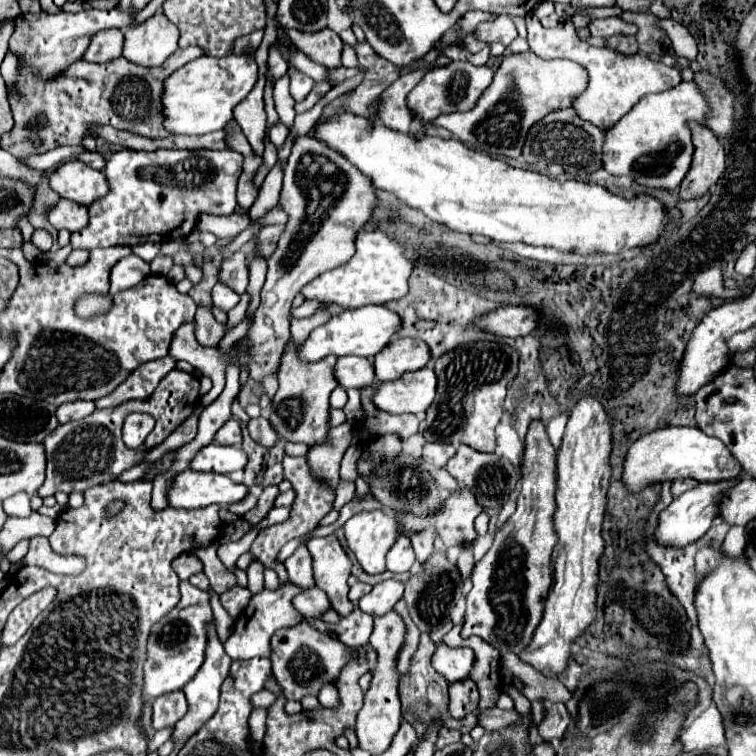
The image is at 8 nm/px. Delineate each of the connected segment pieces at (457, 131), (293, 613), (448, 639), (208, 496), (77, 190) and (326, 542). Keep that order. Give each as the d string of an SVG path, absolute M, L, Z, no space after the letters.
M530 50L524 54L510 54L500 62L494 82L484 90L472 110L444 114L432 124L448 128L458 140L486 154L516 158L522 152L530 126L552 110L572 106L574 96L578 96L586 84L588 74L576 62L542 60Z
M286 582L286 584L278 586L276 590L264 588L260 594L252 594L252 598L250 598L246 610L244 610L244 616L236 622L232 636L224 642L226 654L232 660L246 660L246 658L254 658L254 656L270 658L270 652L272 652L270 650L270 638L272 638L272 634L276 630L292 628L292 626L300 624L302 614L292 606L292 598L298 596L300 592L304 592L304 588L294 586L292 582Z
M454 626L452 632L448 632L442 642L446 646L468 646L472 650L476 650L476 666L472 672L472 678L480 690L480 710L484 708L492 708L498 692L500 692L500 652L494 650L488 642L484 642L482 638L462 638L460 636L460 626Z
M186 470L176 476L168 500L174 508L202 508L208 504L234 504L244 500L248 486L230 480L228 476Z
M80 160L62 164L56 172L50 174L50 186L66 200L90 206L92 202L104 198L110 186L100 170L92 170Z
M336 536L312 538L308 544L312 554L312 572L316 576L316 586L324 590L332 602L332 608L346 616L352 612L354 604L348 600L348 576L352 562L342 550Z

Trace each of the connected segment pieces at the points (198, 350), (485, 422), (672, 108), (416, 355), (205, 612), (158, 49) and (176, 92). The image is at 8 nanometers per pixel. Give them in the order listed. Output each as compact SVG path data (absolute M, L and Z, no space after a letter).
M184 324L172 338L172 346L168 352L174 360L186 360L194 368L198 368L204 376L212 378L212 390L204 394L200 400L202 406L212 404L224 388L224 370L232 356L232 350L226 356L220 356L218 348L204 348L194 338L194 324Z
M468 342L442 354L434 372L438 376L438 394L428 408L424 438L428 442L466 444L478 452L494 452L496 424L502 418L506 384L518 374L518 352L504 342Z
M680 82L666 92L644 96L620 122L604 130L602 166L610 174L630 176L644 188L674 190L684 180L694 154L686 122L698 120L704 124L706 112L708 104L692 82Z
M396 338L396 342L390 342L388 348L376 354L374 370L380 382L388 382L400 378L404 372L420 370L428 362L430 348L426 342L414 338Z
M188 580L181 581L179 589L180 602L152 626L152 634L148 636L148 658L144 662L144 704L162 694L182 690L204 662L206 624L212 620L208 592L192 586Z
M158 10L146 22L124 32L124 58L140 66L160 66L178 48L178 28Z
M202 56L180 70L176 70L164 82L164 124L172 134L208 134L224 128L232 120L232 110L242 102L258 80L258 64L250 56L212 58Z

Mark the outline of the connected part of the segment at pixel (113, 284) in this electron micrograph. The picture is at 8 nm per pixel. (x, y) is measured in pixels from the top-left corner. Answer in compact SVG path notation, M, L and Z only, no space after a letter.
M130 254L118 260L110 270L110 292L116 294L118 290L132 288L140 284L146 276L150 276L150 266L140 256Z

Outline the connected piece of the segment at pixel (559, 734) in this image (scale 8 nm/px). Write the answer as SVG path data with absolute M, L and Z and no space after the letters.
M558 702L552 708L548 708L542 724L538 726L538 732L544 742L552 744L554 740L564 740L568 724L570 724L570 712L562 702Z

